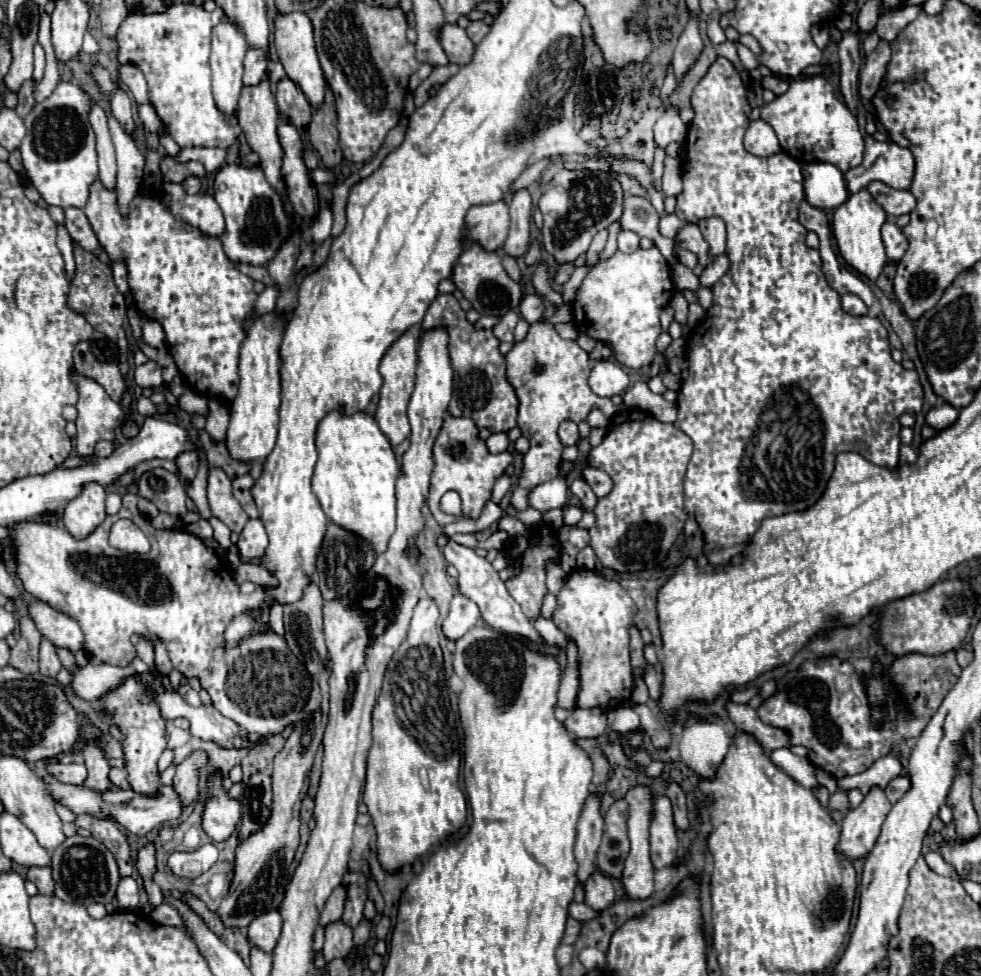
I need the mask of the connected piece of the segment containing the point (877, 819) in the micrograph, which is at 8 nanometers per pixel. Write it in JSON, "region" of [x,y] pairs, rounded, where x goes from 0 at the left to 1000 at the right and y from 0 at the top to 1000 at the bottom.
{"region":[[[891,805],[875,828],[869,828],[858,840],[858,857],[854,871],[864,879],[883,877],[897,857],[901,838],[905,836],[909,824],[905,822],[899,807]]]}

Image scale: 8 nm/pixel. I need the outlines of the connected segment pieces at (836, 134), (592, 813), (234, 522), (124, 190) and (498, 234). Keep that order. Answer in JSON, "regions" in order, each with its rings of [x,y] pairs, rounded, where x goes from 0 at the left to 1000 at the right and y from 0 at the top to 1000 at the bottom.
{"regions":[[[[828,78],[822,82],[807,82],[803,94],[799,94],[797,98],[791,98],[785,107],[779,107],[775,111],[775,121],[789,131],[797,154],[813,166],[832,166],[832,164],[834,166],[848,166],[852,172],[862,176],[862,174],[875,170],[881,162],[881,141],[877,137],[873,121],[860,109],[860,105],[856,105],[852,100],[848,88],[838,78]]],[[[601,814],[597,824],[595,824],[595,832],[591,834],[591,842],[589,842],[589,859],[587,859],[587,867],[585,867],[585,879],[589,883],[589,908],[595,910],[599,898],[608,891],[606,883],[608,883],[608,873],[614,861],[614,836],[612,836],[612,818]]],[[[216,480],[212,488],[212,514],[216,529],[226,533],[236,545],[245,547],[253,535],[247,516],[236,506],[236,492],[226,480]]],[[[110,117],[110,131],[112,131],[114,148],[118,152],[118,166],[120,166],[118,195],[122,197],[122,213],[130,217],[130,205],[135,205],[135,201],[143,193],[149,162],[143,156],[137,137],[128,135],[116,117]]],[[[508,205],[502,209],[481,211],[475,219],[475,230],[479,236],[479,246],[489,248],[495,256],[508,256],[518,242],[518,209],[514,205]]]]}

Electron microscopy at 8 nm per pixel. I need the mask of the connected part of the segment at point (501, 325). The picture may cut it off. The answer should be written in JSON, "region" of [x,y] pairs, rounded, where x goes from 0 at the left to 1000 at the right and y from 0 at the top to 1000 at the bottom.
{"region":[[[518,320],[518,324],[512,324],[510,326],[510,330],[502,336],[504,338],[504,342],[506,342],[506,346],[510,348],[510,350],[522,350],[522,340],[524,340],[524,334],[528,332],[528,322],[524,322],[524,320]]]}

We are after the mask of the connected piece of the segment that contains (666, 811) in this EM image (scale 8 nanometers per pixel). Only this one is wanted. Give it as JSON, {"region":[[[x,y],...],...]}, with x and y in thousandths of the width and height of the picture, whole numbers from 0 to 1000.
{"region":[[[673,816],[667,822],[667,838],[663,844],[663,879],[667,891],[685,887],[689,871],[691,871],[691,859],[685,840],[685,826],[679,816]]]}

